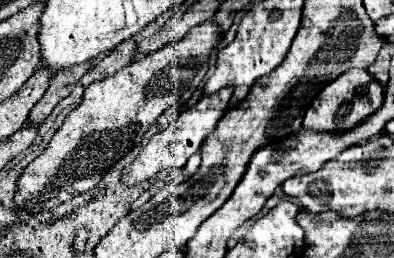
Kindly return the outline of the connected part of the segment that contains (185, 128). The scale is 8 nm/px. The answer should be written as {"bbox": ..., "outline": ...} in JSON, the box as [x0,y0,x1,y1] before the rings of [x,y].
{"bbox":[123,89,231,185],"outline":[[[221,89],[217,95],[211,95],[211,97],[201,97],[193,107],[181,111],[173,123],[163,129],[161,133],[153,135],[149,139],[149,143],[141,149],[139,157],[125,169],[123,173],[123,183],[125,185],[135,185],[137,181],[145,181],[149,177],[153,177],[155,173],[159,171],[165,171],[165,169],[179,169],[179,167],[185,167],[187,159],[199,151],[201,143],[205,141],[205,137],[215,129],[217,121],[223,117],[227,105],[229,105],[229,99],[231,99],[231,89]]]}

